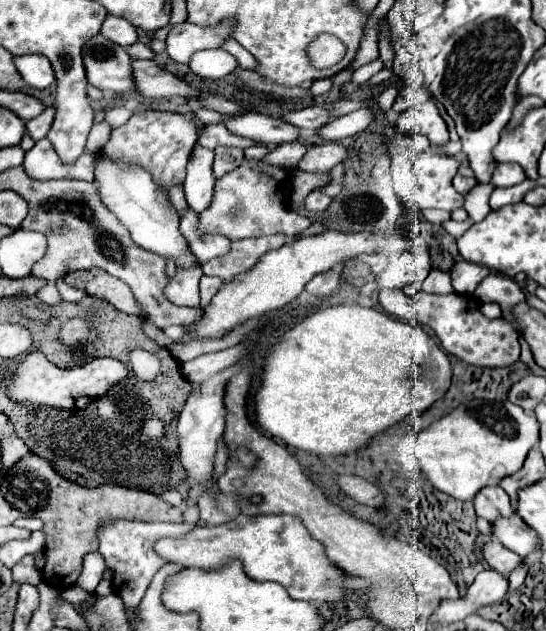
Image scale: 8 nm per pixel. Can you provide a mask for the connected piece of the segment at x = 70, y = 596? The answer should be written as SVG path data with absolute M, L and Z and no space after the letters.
M69 586L69 588L61 590L61 596L63 596L67 602L71 602L73 606L79 606L83 600L89 598L89 594L87 594L85 590L81 590L79 586Z

